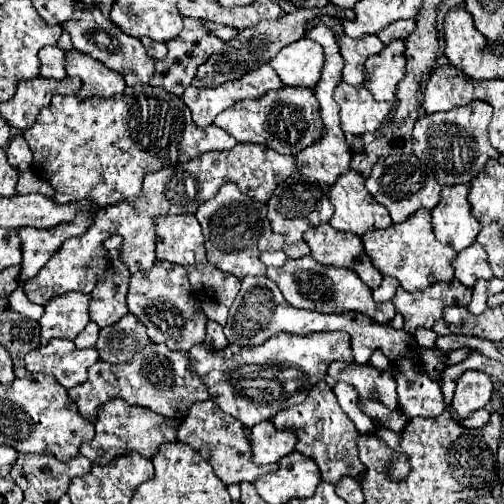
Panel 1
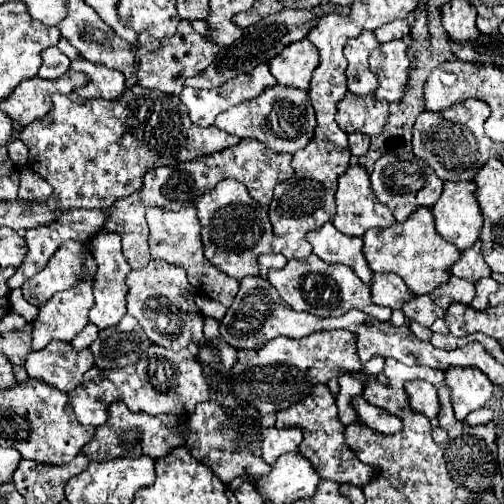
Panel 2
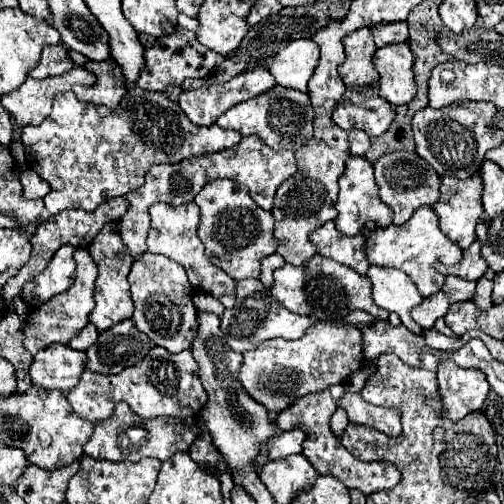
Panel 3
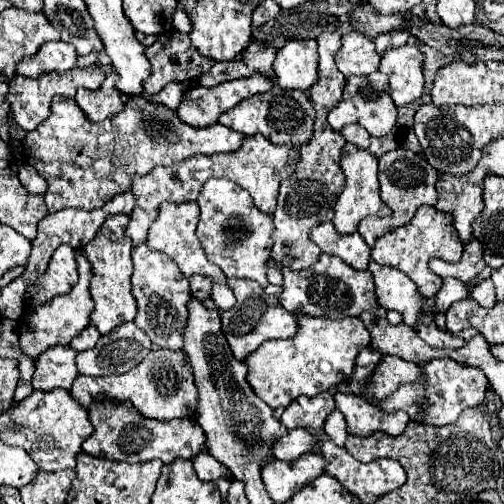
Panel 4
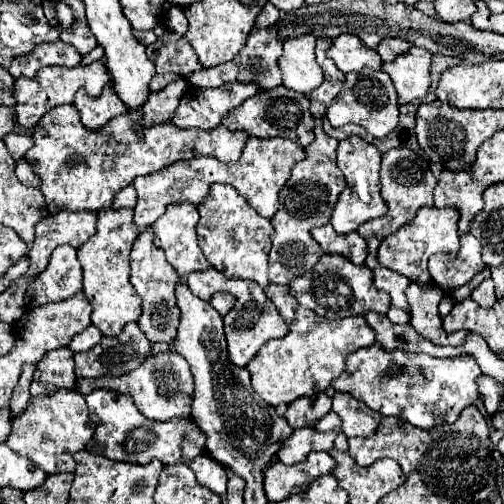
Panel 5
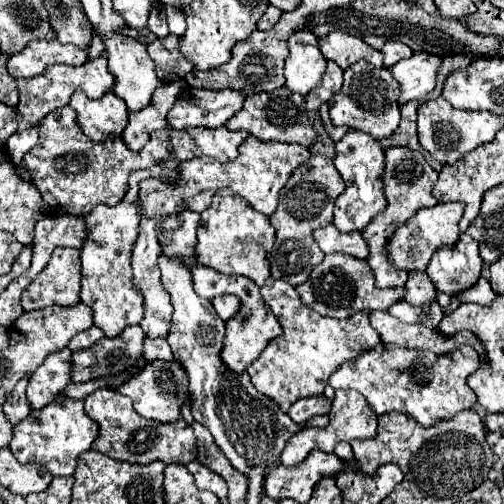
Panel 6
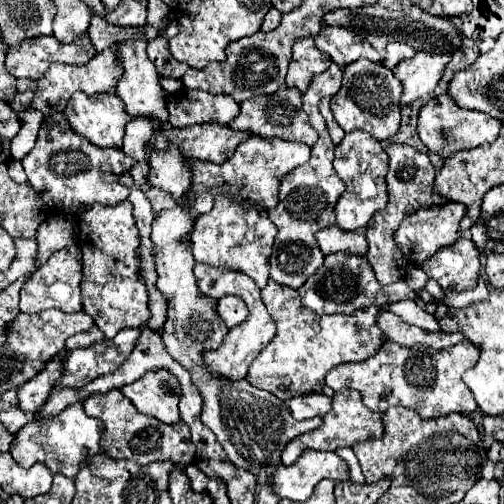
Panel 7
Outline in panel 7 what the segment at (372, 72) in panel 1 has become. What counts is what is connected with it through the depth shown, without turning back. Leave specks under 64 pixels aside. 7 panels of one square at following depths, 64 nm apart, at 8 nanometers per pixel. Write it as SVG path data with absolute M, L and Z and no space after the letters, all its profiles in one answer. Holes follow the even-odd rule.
M416 52L414 58L402 60L394 68L394 76L402 82L402 104L410 104L420 96L430 94L442 78L446 64L450 62L450 54L432 54L432 52Z

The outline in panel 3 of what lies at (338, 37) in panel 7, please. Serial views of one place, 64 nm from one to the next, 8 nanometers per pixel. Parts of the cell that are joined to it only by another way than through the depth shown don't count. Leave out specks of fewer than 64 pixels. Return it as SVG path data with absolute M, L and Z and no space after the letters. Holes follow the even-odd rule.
M358 28L356 32L344 36L342 40L346 60L338 68L344 84L348 88L356 86L372 86L378 80L378 72L372 64L376 54L376 44L372 40L372 32L368 28Z

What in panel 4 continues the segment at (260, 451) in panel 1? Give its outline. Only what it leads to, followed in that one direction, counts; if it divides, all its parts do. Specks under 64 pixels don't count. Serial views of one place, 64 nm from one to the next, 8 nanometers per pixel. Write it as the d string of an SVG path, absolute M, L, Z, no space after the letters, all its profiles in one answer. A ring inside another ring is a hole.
M296 428L274 444L274 458L290 462L290 460L298 460L306 452L312 452L314 448L316 448L316 440L312 440L312 434L308 430Z

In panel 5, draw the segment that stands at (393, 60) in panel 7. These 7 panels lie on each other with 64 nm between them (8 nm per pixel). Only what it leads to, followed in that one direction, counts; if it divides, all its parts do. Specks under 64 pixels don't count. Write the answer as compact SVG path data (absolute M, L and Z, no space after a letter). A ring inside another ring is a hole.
M384 38L376 50L382 56L382 60L388 62L388 60L396 60L396 56L402 56L404 52L408 52L410 44L400 38Z

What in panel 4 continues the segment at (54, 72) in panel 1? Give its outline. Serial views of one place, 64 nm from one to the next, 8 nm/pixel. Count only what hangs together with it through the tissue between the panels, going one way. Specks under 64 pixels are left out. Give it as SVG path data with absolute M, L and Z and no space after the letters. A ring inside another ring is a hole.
M62 40L48 42L44 46L40 46L36 56L20 60L20 64L16 64L16 74L36 78L42 72L52 72L52 70L64 72L64 70L76 68L76 58L78 58L78 54L72 48L72 44L62 42Z

